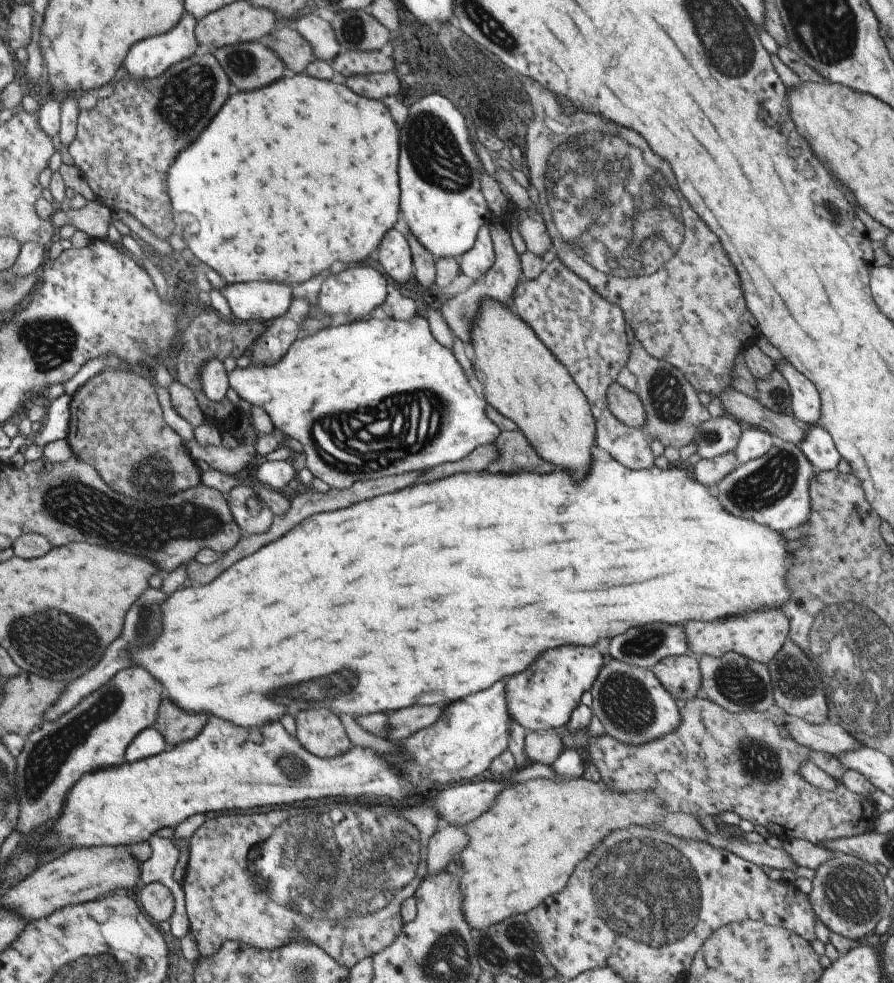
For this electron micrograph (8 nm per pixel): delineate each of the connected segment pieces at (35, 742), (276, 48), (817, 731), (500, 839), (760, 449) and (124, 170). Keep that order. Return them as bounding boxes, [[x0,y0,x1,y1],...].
[[14,668,161,836],[268,27,314,74],[785,716,867,757],[456,777,709,930],[733,426,772,465],[67,51,232,240]]

